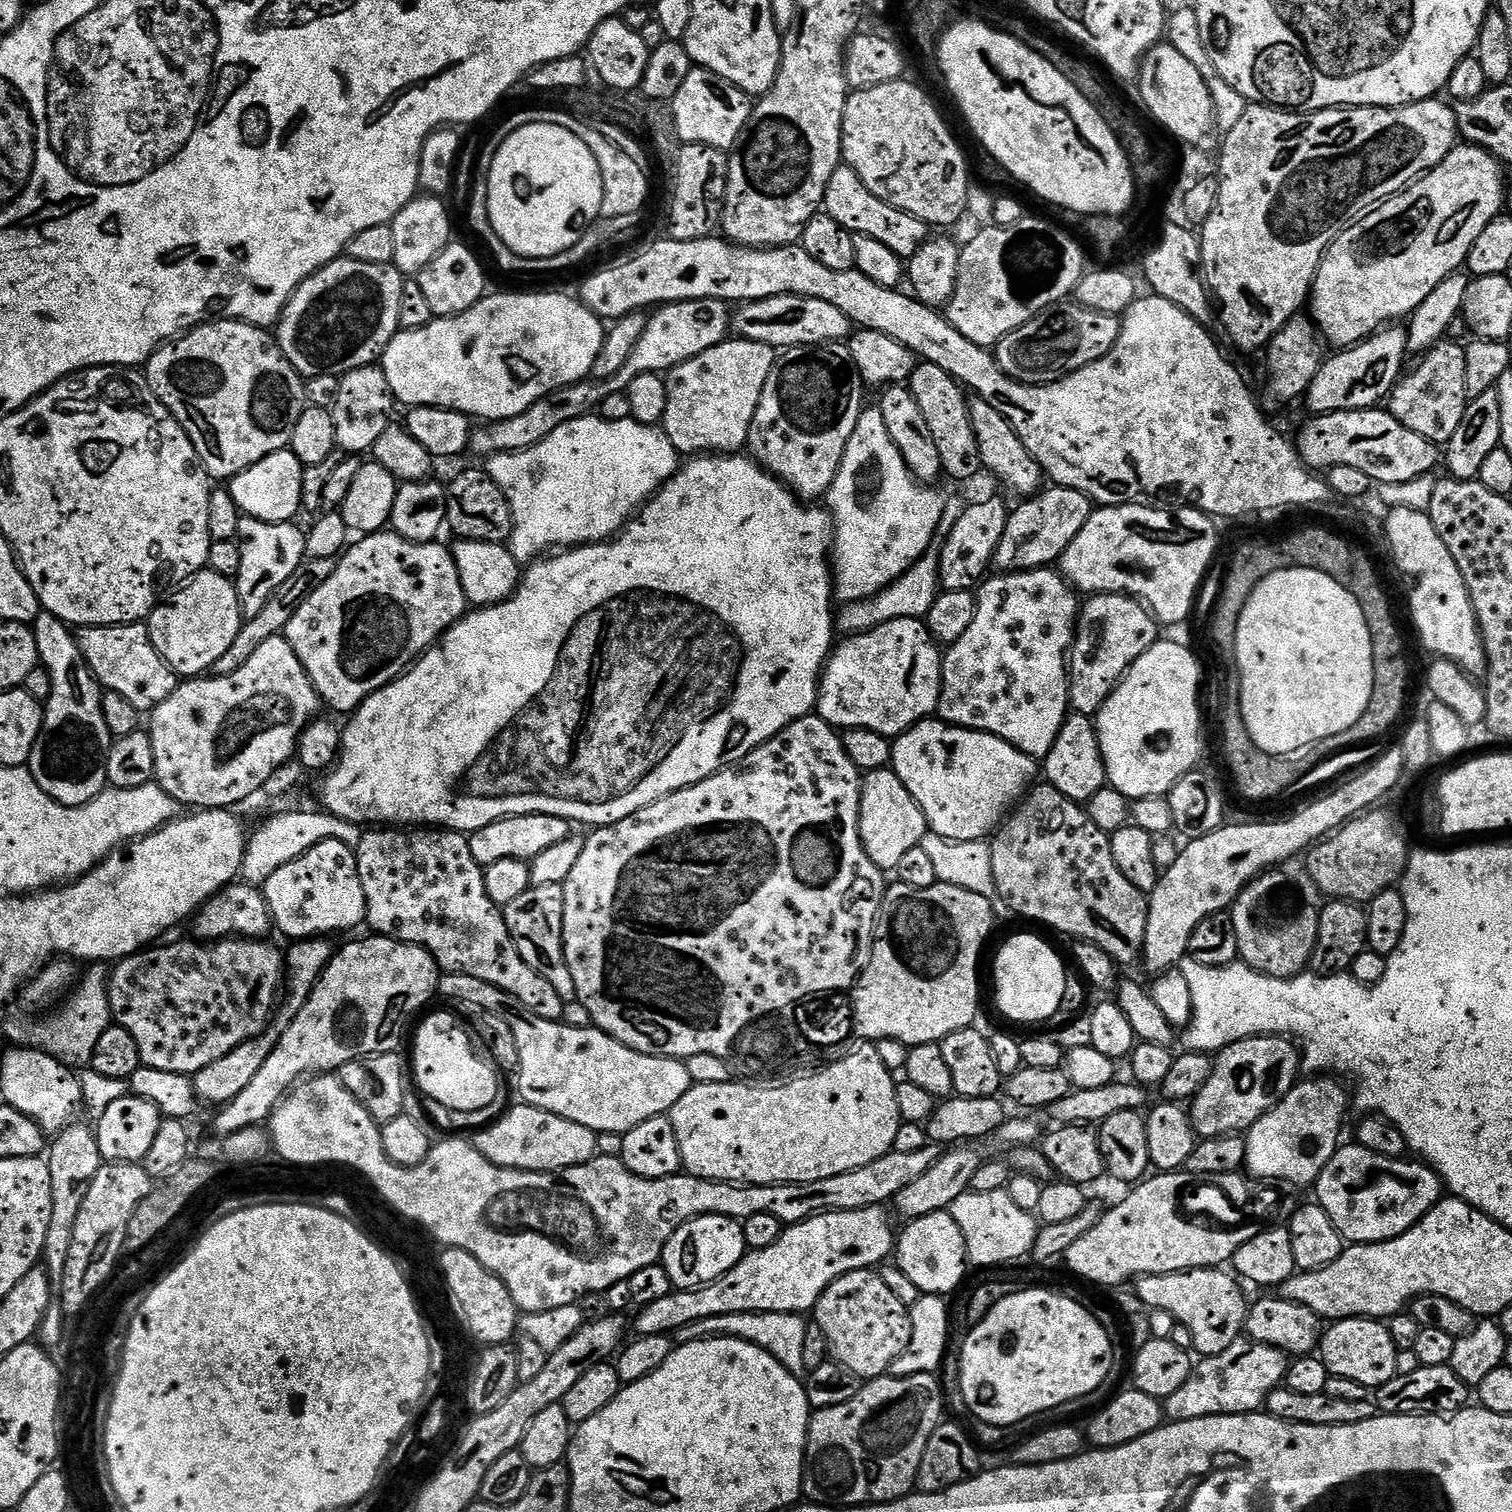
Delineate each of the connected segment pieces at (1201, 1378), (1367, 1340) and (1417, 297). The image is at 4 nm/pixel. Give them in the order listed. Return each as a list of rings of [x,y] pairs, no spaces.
[[[1241,1338],[1230,1342],[1222,1354],[1203,1357],[1192,1372],[1162,1402],[1164,1414],[1169,1421],[1186,1422],[1211,1416],[1247,1416],[1265,1407],[1268,1395],[1285,1383],[1289,1357],[1282,1350],[1257,1340]]]
[[[1351,1316],[1348,1320],[1329,1323],[1318,1341],[1318,1355],[1329,1376],[1350,1378],[1350,1382],[1358,1382],[1369,1390],[1380,1388],[1397,1376],[1396,1353],[1387,1323],[1376,1318]]]
[[[1457,143],[1452,152],[1446,154],[1446,158],[1441,164],[1424,173],[1419,180],[1412,181],[1397,196],[1392,196],[1388,200],[1382,201],[1381,204],[1377,204],[1372,211],[1366,213],[1365,216],[1361,216],[1355,224],[1351,224],[1345,232],[1338,234],[1338,238],[1334,238],[1332,243],[1328,245],[1327,250],[1324,251],[1324,257],[1320,259],[1320,265],[1316,271],[1316,277],[1312,279],[1312,291],[1310,293],[1310,308],[1312,304],[1312,312],[1310,311],[1310,319],[1318,329],[1319,335],[1323,339],[1325,336],[1333,344],[1333,349],[1343,350],[1354,347],[1361,340],[1367,340],[1370,336],[1375,336],[1389,322],[1400,322],[1411,316],[1415,308],[1422,306],[1422,302],[1426,302],[1426,297],[1430,295],[1430,290],[1434,290],[1434,286],[1438,286],[1438,282],[1442,282],[1450,275],[1459,273],[1465,267],[1470,254],[1470,246],[1474,246],[1475,240],[1478,239],[1478,234],[1482,234],[1482,230],[1486,230],[1486,226],[1493,218],[1501,215],[1506,191],[1503,171],[1505,172],[1505,169],[1500,161],[1495,160],[1490,153],[1479,148],[1477,144]]]

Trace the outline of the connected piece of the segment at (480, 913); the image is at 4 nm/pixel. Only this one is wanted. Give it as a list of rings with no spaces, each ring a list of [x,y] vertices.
[[[384,826],[379,830],[365,831],[361,835],[360,844],[354,851],[358,862],[358,874],[362,878],[362,890],[366,894],[366,910],[368,911],[366,924],[367,927],[372,927],[373,933],[389,936],[390,939],[400,940],[404,944],[417,944],[419,948],[424,948],[434,957],[437,969],[443,970],[445,973],[457,972],[466,974],[470,978],[482,978],[482,982],[490,982],[490,986],[498,986],[498,990],[506,990],[506,994],[514,994],[514,998],[518,998],[518,1002],[522,1002],[522,1006],[526,1006],[531,1012],[538,1014],[538,1018],[563,1021],[566,1001],[558,998],[558,990],[554,990],[554,986],[550,986],[550,982],[546,982],[546,978],[542,978],[542,974],[538,974],[538,970],[530,970],[530,966],[526,966],[526,958],[522,958],[522,954],[518,954],[518,946],[514,946],[514,938],[510,938],[510,930],[504,921],[501,905],[495,904],[490,898],[490,894],[486,894],[484,868],[476,861],[474,854],[470,854],[468,836],[465,833],[451,830],[397,830],[392,826]]]

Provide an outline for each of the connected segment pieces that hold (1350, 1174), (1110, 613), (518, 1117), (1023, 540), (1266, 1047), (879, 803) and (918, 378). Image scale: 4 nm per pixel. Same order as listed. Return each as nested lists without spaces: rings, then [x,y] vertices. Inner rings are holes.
[[[1355,1142],[1347,1144],[1337,1148],[1334,1158],[1326,1162],[1322,1174],[1314,1185],[1316,1191],[1314,1200],[1322,1206],[1322,1210],[1326,1210],[1326,1214],[1330,1214],[1330,1222],[1334,1222],[1338,1234],[1343,1236],[1349,1245],[1377,1244],[1386,1242],[1390,1238],[1398,1238],[1406,1234],[1406,1230],[1414,1227],[1442,1199],[1440,1175],[1419,1159],[1395,1160],[1386,1158],[1382,1154],[1374,1154],[1361,1144]]]
[[[1118,592],[1092,594],[1083,601],[1078,612],[1078,627],[1074,632],[1074,651],[1070,656],[1070,675],[1068,678],[1068,702],[1073,713],[1095,717],[1106,698],[1114,689],[1128,667],[1135,662],[1158,639],[1158,621],[1141,601]]]
[[[516,1102],[505,1116],[500,1116],[489,1128],[484,1128],[474,1137],[478,1151],[490,1162],[503,1168],[513,1168],[519,1172],[560,1172],[564,1168],[582,1166],[586,1162],[595,1160],[597,1133],[591,1132],[586,1126],[578,1126],[578,1122],[570,1122],[558,1114],[550,1114],[533,1104]]]
[[[1059,486],[1045,487],[1019,503],[1017,508],[1009,511],[1006,528],[1002,530],[992,554],[991,567],[1000,574],[1055,565],[1066,546],[1078,538],[1078,530],[1086,526],[1094,511],[1094,501],[1089,496],[1073,488]]]
[[[1249,1036],[1246,1040],[1225,1043],[1215,1057],[1210,1078],[1206,1078],[1206,1084],[1190,1101],[1192,1131],[1200,1138],[1243,1133],[1290,1091],[1298,1080],[1296,1071],[1299,1073],[1301,1068],[1302,1056],[1297,1045],[1283,1036]]]
[[[891,767],[867,773],[860,786],[860,838],[870,862],[881,870],[895,870],[898,861],[909,850],[919,848],[929,831],[928,820],[918,802],[910,798],[910,790],[902,786],[902,778]]]
[[[920,362],[907,377],[906,387],[912,392],[914,402],[918,404],[918,410],[926,422],[928,437],[934,442],[934,446],[938,446],[938,458],[940,459],[943,475],[945,477],[947,475],[953,476],[956,480],[968,480],[971,476],[976,476],[979,472],[982,472],[978,444],[974,438],[972,423],[968,414],[968,400],[965,391],[961,388],[961,385],[957,384],[956,379],[950,374],[946,374],[946,370],[942,370],[942,366]]]

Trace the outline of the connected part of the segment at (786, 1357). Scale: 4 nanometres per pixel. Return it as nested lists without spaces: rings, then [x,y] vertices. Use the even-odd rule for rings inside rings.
[[[743,1312],[742,1314],[722,1314],[718,1318],[702,1318],[690,1326],[677,1328],[674,1340],[677,1345],[689,1344],[695,1340],[706,1340],[713,1336],[729,1336],[735,1340],[745,1340],[762,1350],[766,1350],[779,1364],[786,1366],[792,1376],[803,1377],[806,1369],[802,1354],[806,1351],[806,1330],[809,1321],[798,1312]]]

